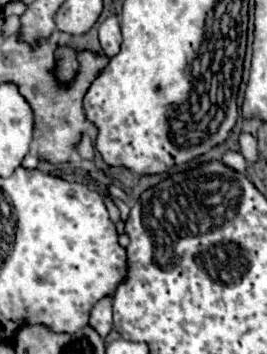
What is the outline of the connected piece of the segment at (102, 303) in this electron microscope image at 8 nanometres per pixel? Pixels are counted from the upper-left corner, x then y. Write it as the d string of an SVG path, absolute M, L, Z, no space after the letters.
M102 297L96 301L96 305L90 311L90 325L100 333L100 337L106 337L112 329L112 297Z

